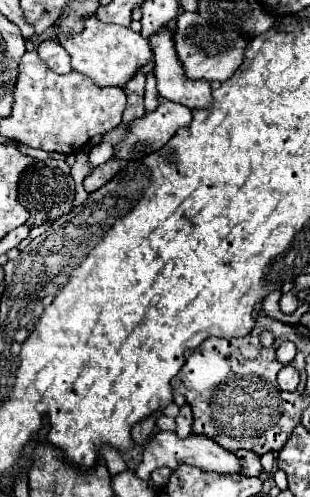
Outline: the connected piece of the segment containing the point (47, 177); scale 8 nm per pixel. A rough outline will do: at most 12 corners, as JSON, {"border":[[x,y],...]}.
{"border":[[36,159],[22,173],[18,201],[26,227],[70,213],[74,179],[56,159]]}

